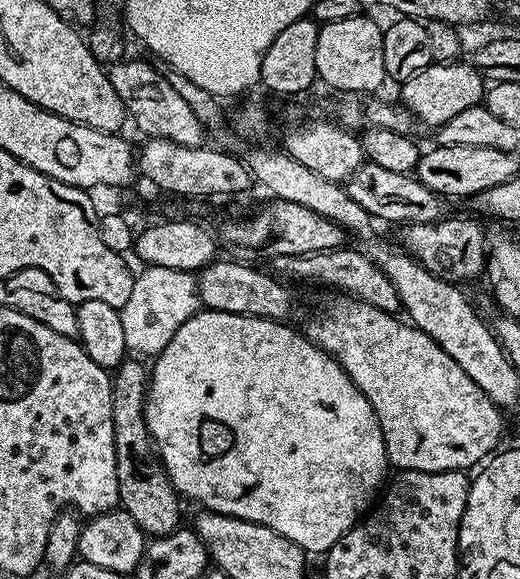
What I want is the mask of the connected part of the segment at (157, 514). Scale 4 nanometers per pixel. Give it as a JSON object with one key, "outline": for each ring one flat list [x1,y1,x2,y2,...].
{"outline":[[124,359,113,373,111,394,113,395,113,447,117,451,117,491,119,505,141,527,148,538,169,535,180,528,179,504,181,498,157,456,155,443,147,430,143,402,147,399,149,369,139,359]]}

